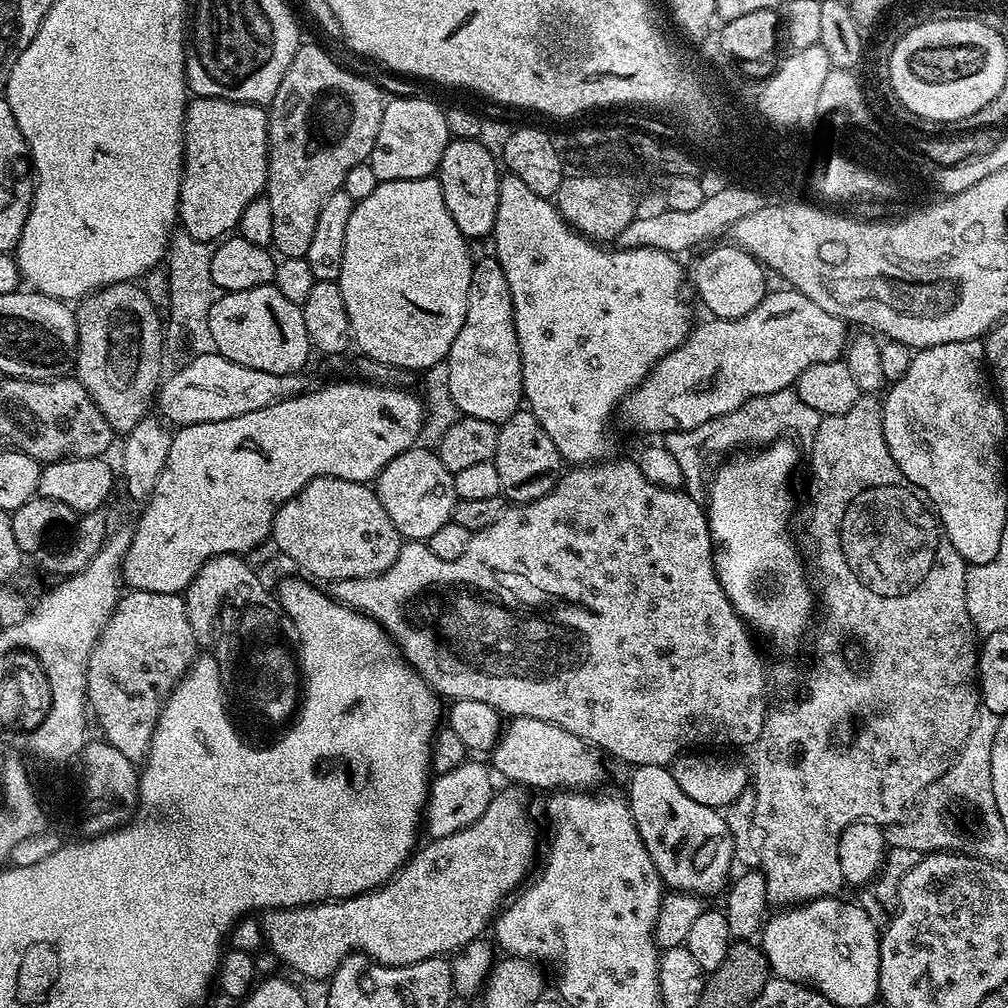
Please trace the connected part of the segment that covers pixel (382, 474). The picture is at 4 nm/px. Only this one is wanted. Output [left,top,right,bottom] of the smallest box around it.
[374,446,456,542]

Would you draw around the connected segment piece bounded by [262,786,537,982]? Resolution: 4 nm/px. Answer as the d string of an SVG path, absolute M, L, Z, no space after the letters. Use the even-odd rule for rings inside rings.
M508 786L505 792L497 791L490 806L486 806L482 818L458 830L458 834L429 839L429 844L424 849L421 847L388 883L373 891L363 892L361 896L350 896L347 900L265 911L262 925L267 947L287 967L289 964L300 978L321 982L331 980L340 963L354 952L362 952L376 963L389 964L391 968L422 962L432 956L443 957L455 953L477 939L487 924L489 927L493 923L494 917L509 897L529 879L537 863L536 832L528 821L528 808L520 792L521 789L516 786Z

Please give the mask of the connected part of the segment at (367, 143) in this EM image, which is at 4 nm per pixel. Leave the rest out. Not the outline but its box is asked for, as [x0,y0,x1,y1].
[266,43,386,258]

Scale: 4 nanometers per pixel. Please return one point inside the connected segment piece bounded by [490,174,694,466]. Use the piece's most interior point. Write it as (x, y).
(591, 324)

